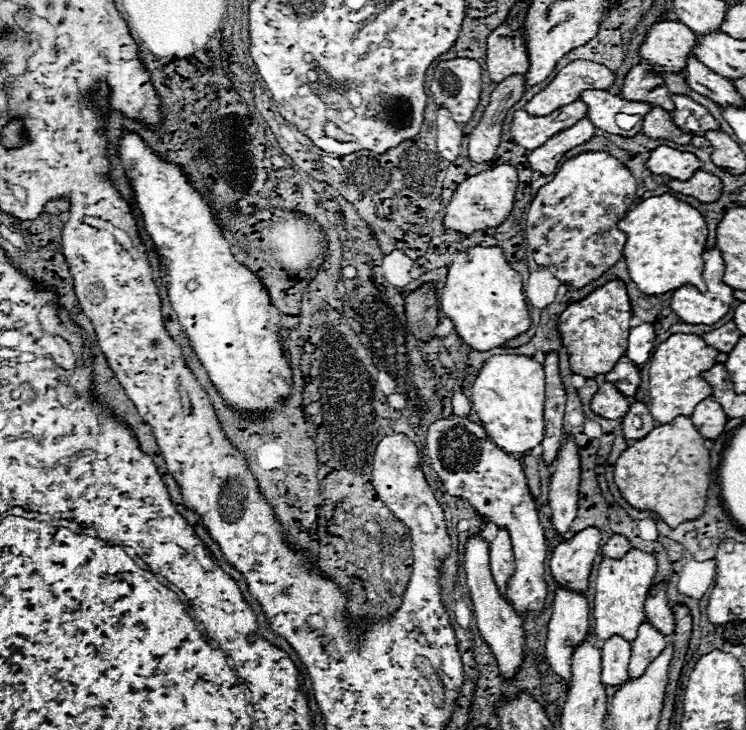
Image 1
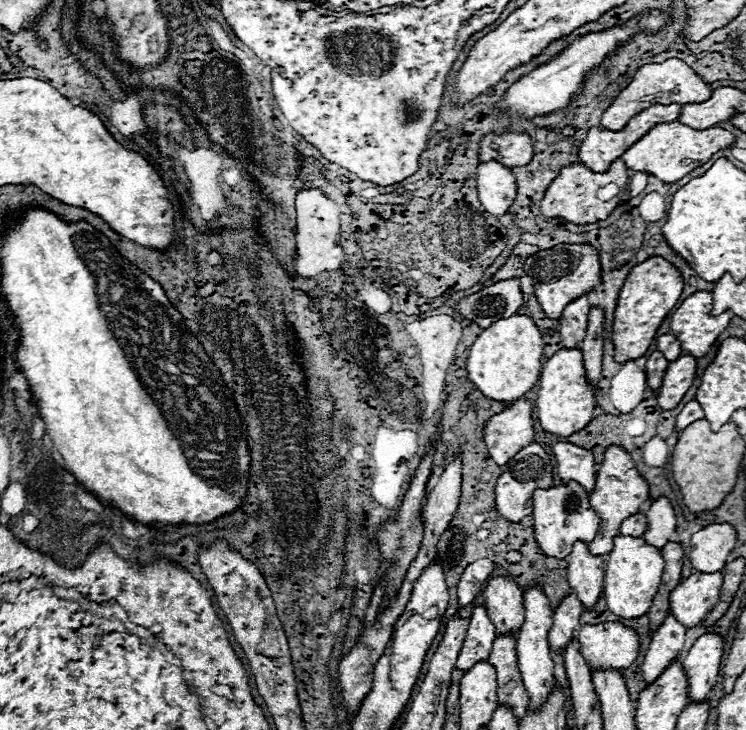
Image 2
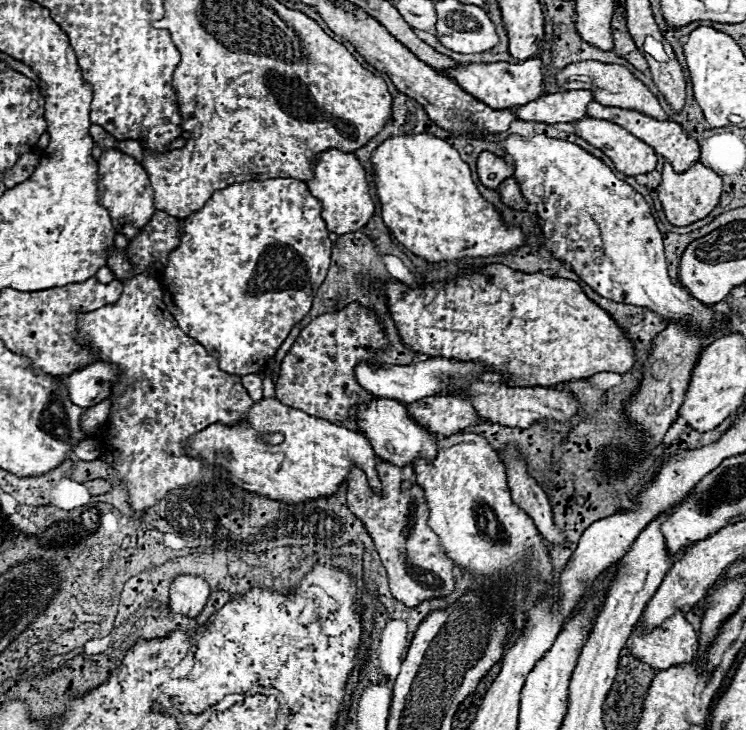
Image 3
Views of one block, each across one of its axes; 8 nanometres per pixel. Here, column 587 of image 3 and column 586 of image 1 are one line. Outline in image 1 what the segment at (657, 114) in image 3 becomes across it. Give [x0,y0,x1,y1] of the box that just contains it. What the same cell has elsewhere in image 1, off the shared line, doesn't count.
[524,60,614,116]

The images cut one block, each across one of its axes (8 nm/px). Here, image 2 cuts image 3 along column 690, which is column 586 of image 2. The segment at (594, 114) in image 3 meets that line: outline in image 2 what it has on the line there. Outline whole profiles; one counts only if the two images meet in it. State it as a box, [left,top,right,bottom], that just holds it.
[578,104,684,172]

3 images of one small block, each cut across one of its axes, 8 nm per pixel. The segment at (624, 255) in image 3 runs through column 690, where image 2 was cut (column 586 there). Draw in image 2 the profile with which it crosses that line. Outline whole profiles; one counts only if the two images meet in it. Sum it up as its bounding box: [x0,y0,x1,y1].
[560,296,592,348]

